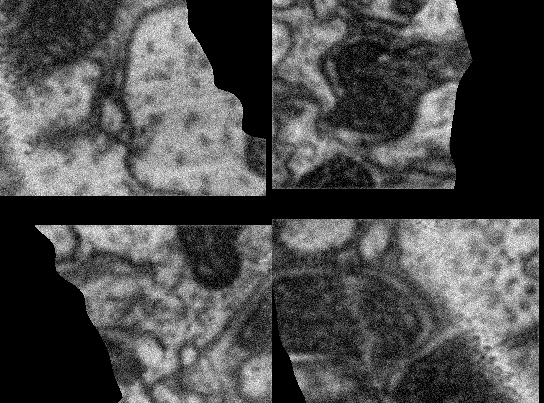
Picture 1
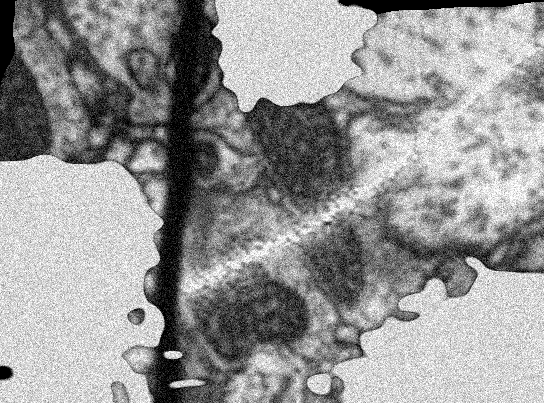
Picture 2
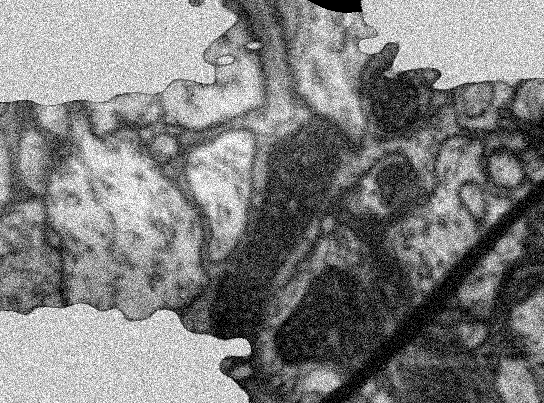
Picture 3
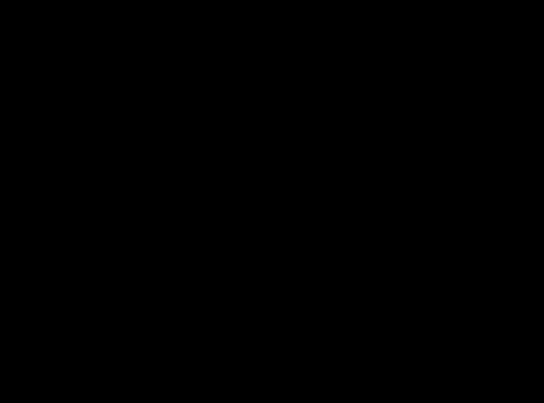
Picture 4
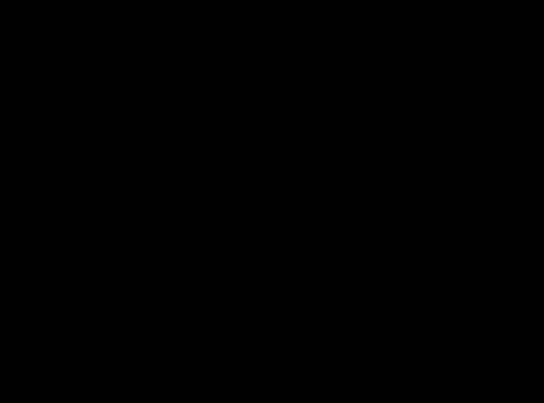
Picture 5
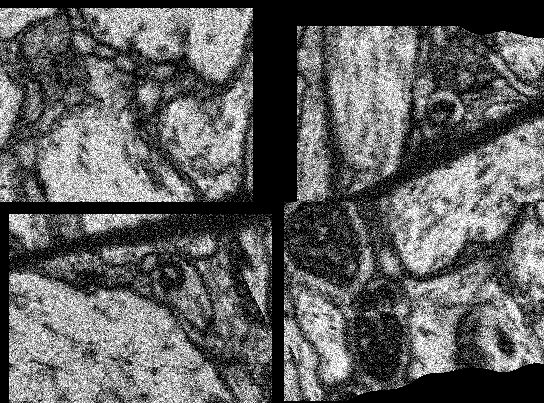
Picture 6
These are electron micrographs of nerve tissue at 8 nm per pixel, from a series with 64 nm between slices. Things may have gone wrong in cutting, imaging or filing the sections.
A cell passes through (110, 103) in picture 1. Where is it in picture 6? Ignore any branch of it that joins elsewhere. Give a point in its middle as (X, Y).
(148, 96)

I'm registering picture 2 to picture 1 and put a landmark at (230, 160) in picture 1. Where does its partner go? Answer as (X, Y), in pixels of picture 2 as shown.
(494, 27)

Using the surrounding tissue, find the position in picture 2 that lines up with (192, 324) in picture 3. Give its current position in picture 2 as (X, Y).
(387, 278)

